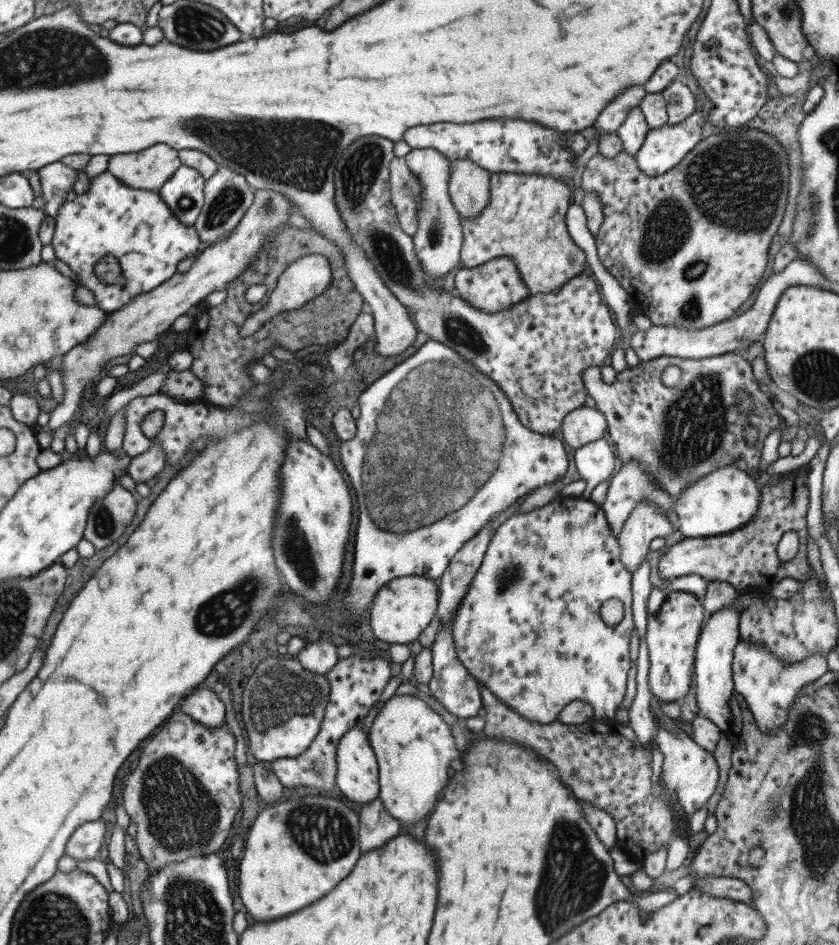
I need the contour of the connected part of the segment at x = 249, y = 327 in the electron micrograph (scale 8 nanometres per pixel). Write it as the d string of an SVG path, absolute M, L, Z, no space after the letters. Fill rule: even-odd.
M312 254L301 256L301 258L293 260L293 262L291 262L291 264L289 264L289 266L279 275L267 304L263 307L259 307L257 312L253 312L251 316L243 321L241 329L239 329L239 336L245 338L245 336L253 334L253 332L265 323L267 319L271 319L273 315L281 311L295 311L299 310L299 308L307 308L307 302L311 302L311 300L321 295L321 292L327 288L327 284L329 284L330 280L331 269L325 257L318 254Z

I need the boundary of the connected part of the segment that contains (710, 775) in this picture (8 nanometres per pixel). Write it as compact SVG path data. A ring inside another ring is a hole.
M659 728L655 734L655 743L663 757L659 780L664 782L663 787L665 787L667 794L670 794L670 792L677 794L678 803L690 816L709 800L716 787L718 780L717 765L713 760L712 753L703 750L681 730L671 732Z

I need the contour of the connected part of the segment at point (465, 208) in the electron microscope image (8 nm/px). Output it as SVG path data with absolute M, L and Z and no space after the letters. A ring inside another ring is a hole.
M449 159L447 197L463 219L479 215L488 202L490 172L467 159Z

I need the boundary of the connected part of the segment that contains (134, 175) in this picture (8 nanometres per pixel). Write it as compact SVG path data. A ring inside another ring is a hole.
M154 144L135 154L111 155L106 171L131 189L157 191L179 166L176 150L169 145Z

